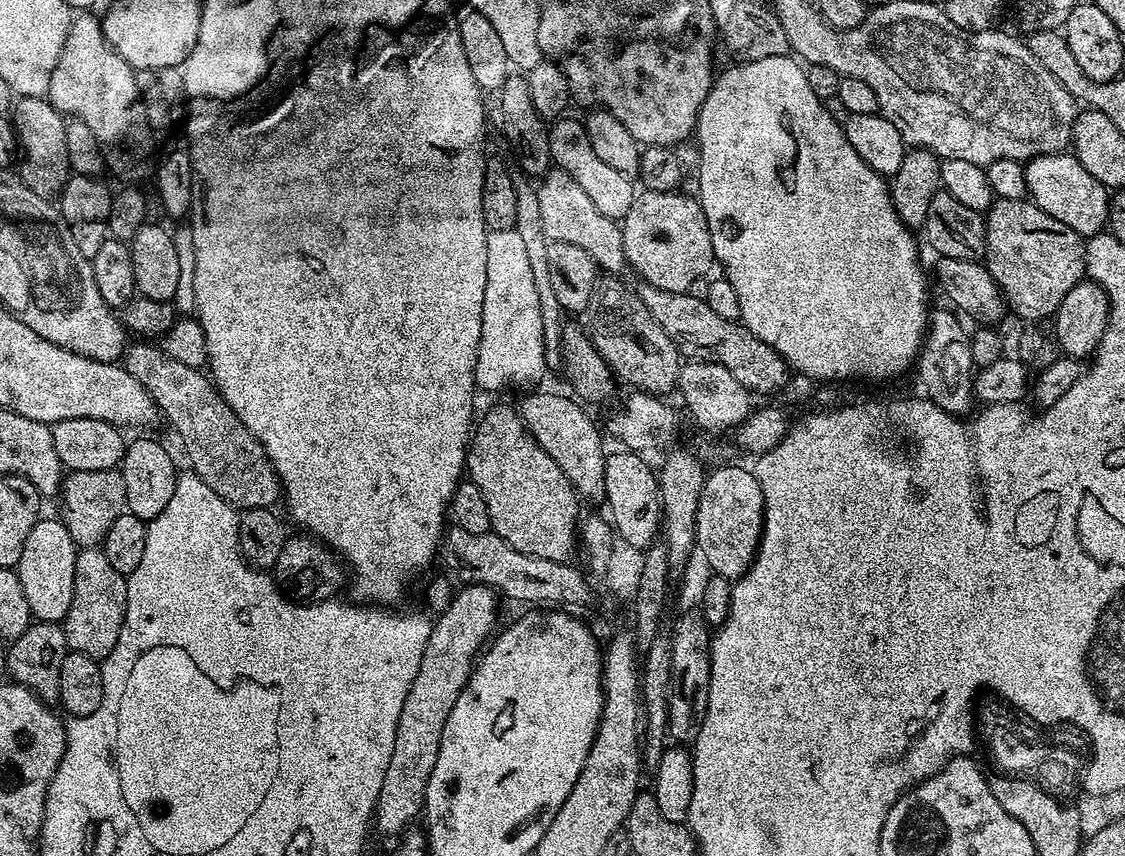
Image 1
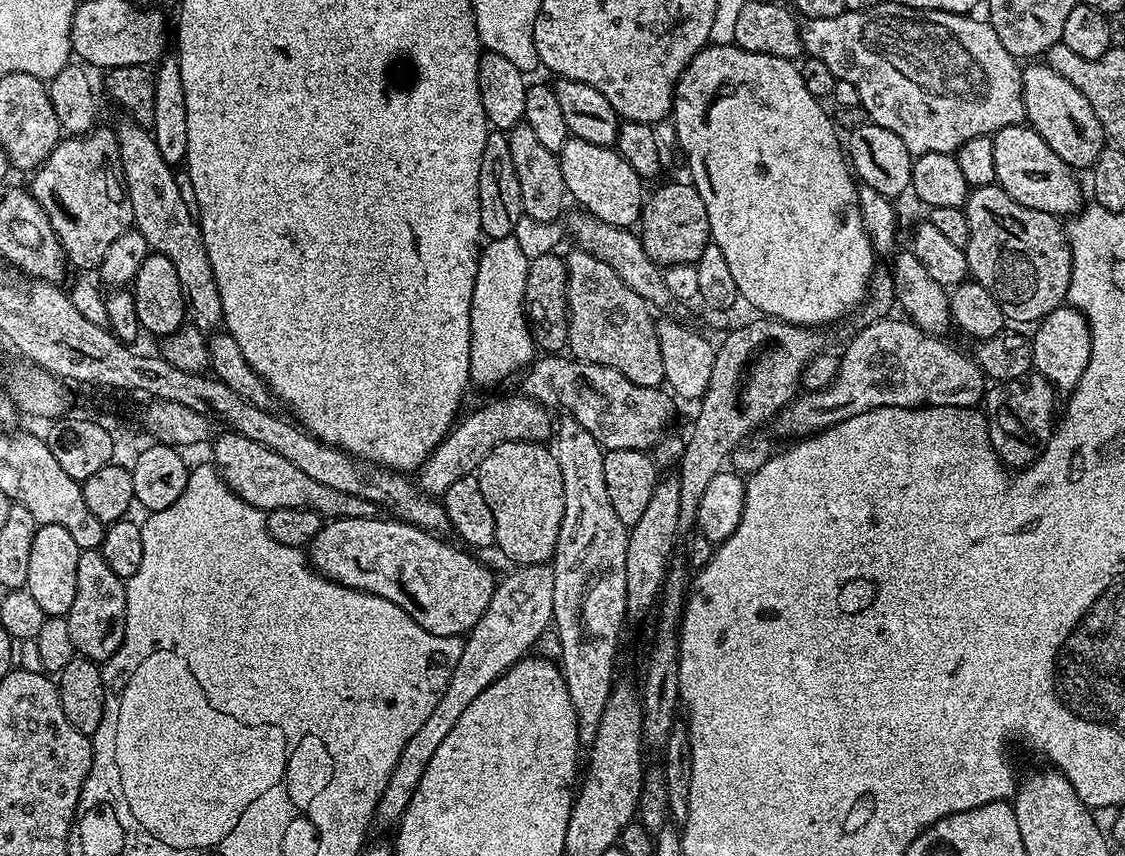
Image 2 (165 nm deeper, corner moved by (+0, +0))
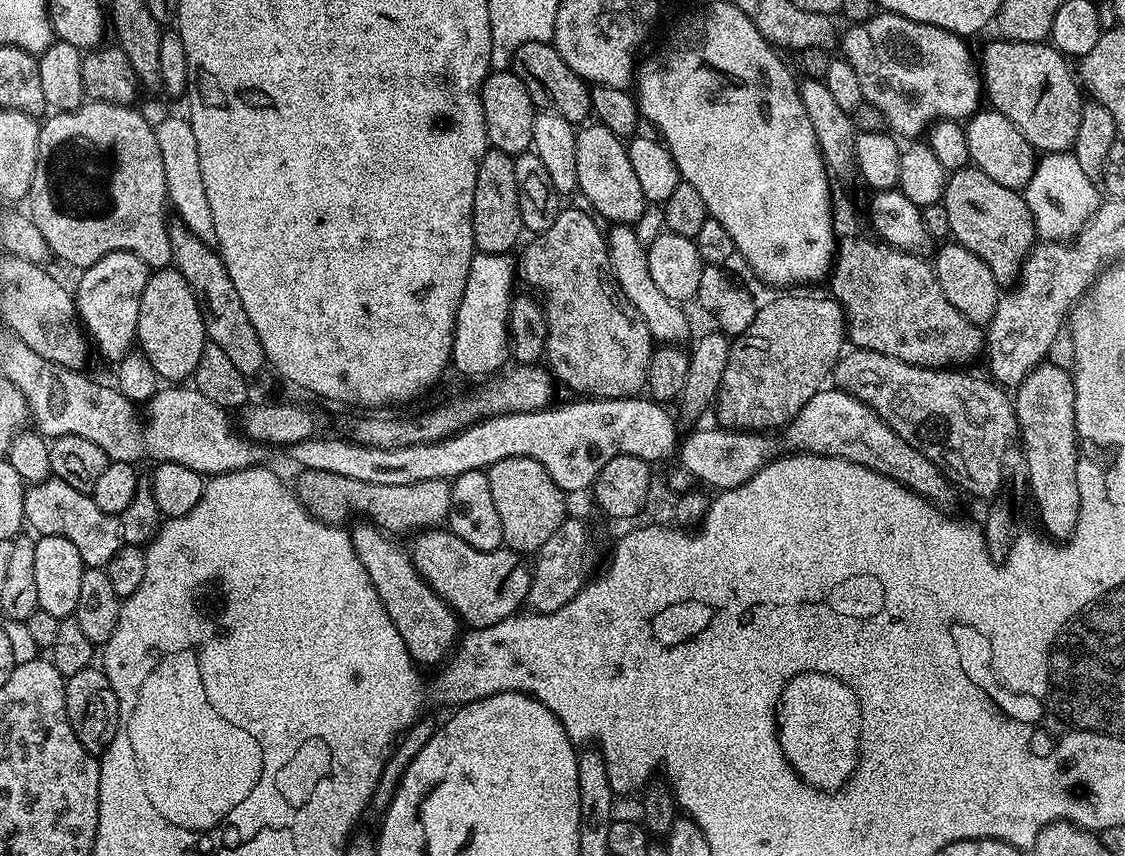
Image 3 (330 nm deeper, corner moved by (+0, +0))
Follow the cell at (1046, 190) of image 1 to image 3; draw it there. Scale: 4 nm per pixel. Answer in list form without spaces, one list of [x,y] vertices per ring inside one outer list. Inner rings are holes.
[[[978,110],[966,121],[964,133],[968,143],[969,161],[975,168],[982,170],[982,174],[994,178],[998,186],[1023,190],[1036,169],[1038,153],[1030,142],[1026,142],[1026,138],[1014,126],[1014,122],[1010,122],[1010,118],[995,110],[984,111]]]

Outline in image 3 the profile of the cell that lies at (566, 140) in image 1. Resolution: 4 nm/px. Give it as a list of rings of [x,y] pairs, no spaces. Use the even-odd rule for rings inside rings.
[[[588,122],[576,133],[575,166],[578,170],[578,192],[588,199],[587,207],[597,217],[605,216],[612,224],[639,225],[646,201],[641,183],[630,164],[625,141],[599,122]],[[593,123],[593,124],[592,124]]]

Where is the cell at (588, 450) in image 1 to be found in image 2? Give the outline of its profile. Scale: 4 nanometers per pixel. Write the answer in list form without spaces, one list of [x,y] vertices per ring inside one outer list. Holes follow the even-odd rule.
[[[518,395],[498,398],[464,417],[453,427],[447,438],[428,456],[418,470],[418,486],[427,495],[442,496],[460,478],[473,475],[486,454],[502,442],[526,441],[543,443],[549,441],[554,431],[547,405],[532,396]]]

